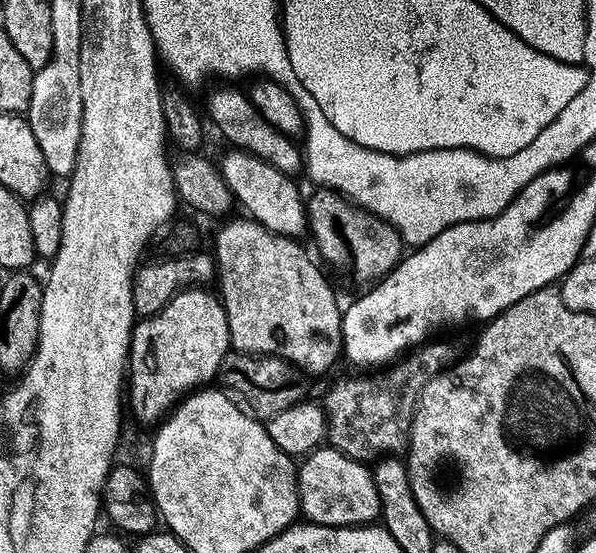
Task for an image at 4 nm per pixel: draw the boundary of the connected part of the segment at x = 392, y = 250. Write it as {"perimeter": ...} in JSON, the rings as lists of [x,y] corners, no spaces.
{"perimeter":[[[324,190],[307,199],[307,231],[310,236],[313,234],[318,253],[357,283],[368,284],[388,275],[406,254],[405,240],[386,219],[358,207],[339,191]]]}

